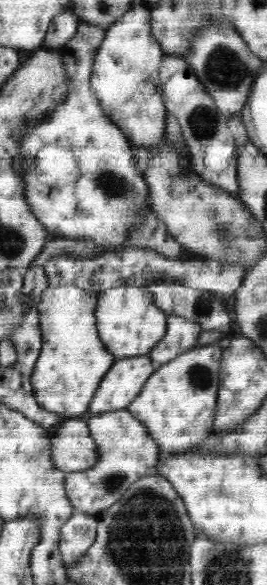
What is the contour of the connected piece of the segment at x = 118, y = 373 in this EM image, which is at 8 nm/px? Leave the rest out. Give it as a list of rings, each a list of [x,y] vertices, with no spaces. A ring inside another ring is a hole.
[[[149,354],[116,360],[99,382],[89,412],[97,415],[127,409],[155,369]]]

